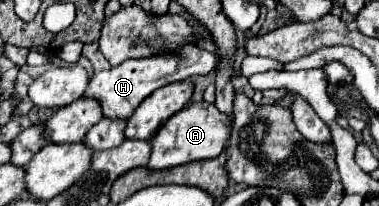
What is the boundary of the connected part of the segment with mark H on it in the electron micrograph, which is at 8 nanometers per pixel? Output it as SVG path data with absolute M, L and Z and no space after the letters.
M89 43L82 50L82 55L87 57L93 65L93 77L89 79L89 87L83 97L95 99L101 105L103 117L107 119L129 119L131 113L137 109L137 105L149 97L155 89L183 81L193 75L209 75L215 69L217 55L197 47L197 45L185 45L179 55L157 55L149 59L129 59L117 67L111 67L105 57L101 57L97 43Z

